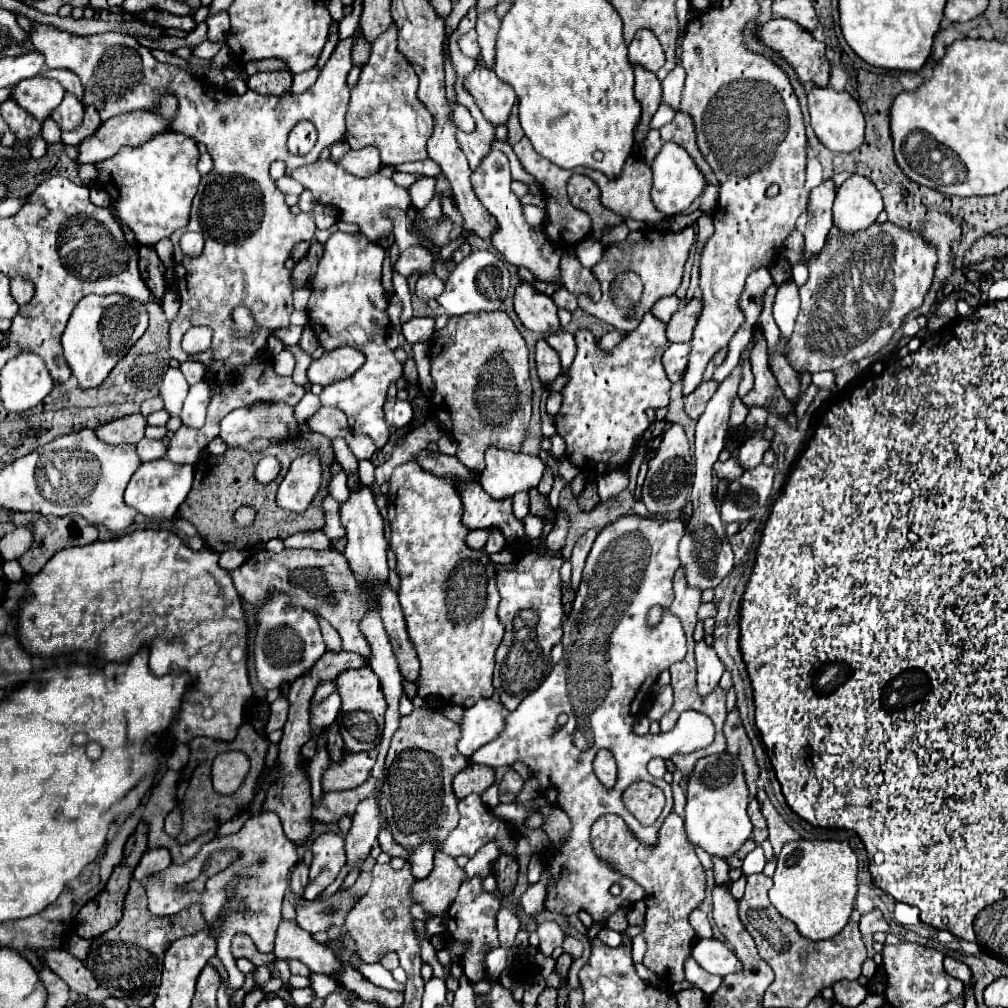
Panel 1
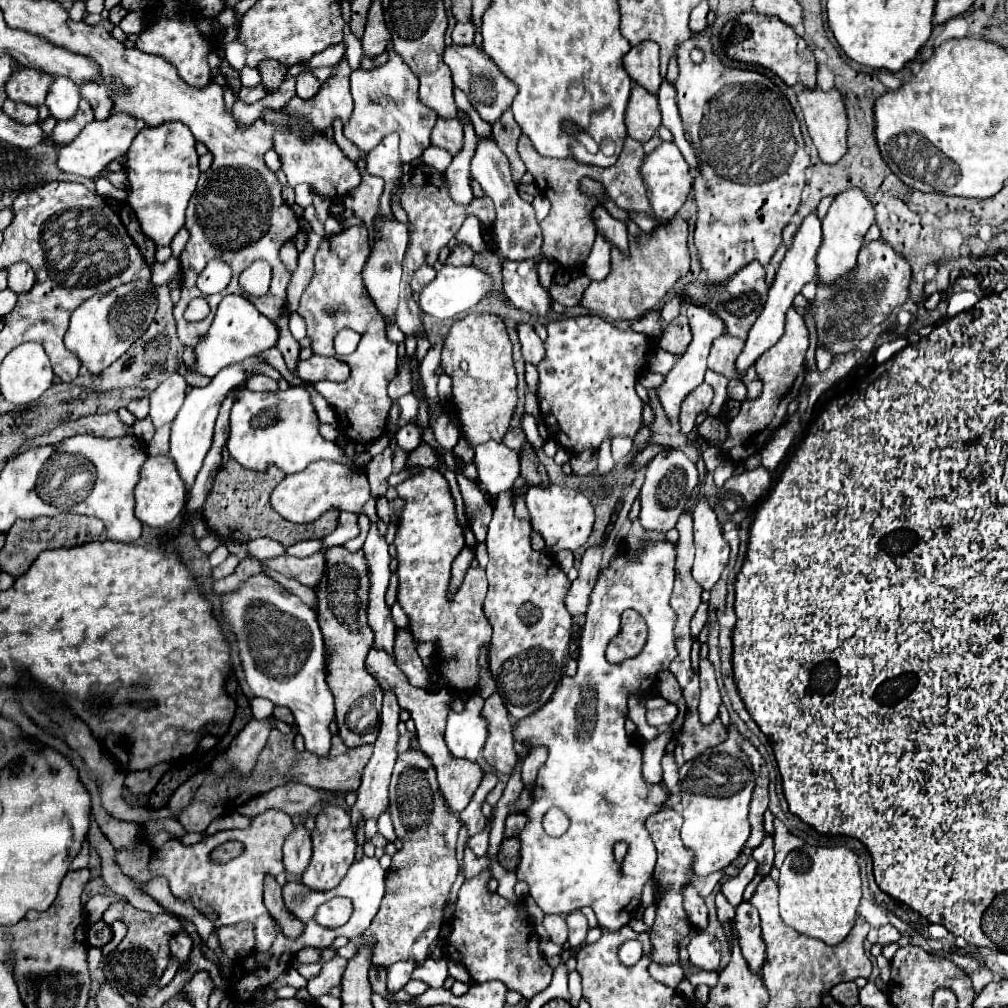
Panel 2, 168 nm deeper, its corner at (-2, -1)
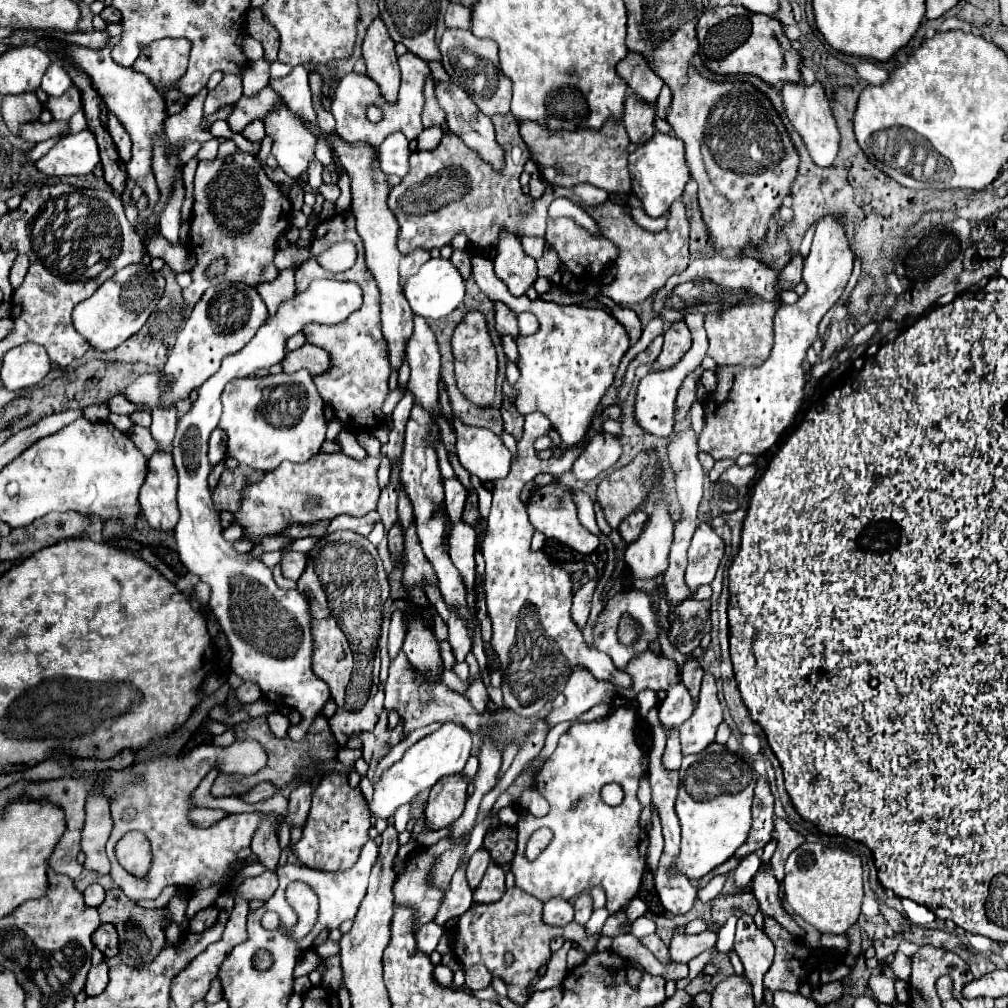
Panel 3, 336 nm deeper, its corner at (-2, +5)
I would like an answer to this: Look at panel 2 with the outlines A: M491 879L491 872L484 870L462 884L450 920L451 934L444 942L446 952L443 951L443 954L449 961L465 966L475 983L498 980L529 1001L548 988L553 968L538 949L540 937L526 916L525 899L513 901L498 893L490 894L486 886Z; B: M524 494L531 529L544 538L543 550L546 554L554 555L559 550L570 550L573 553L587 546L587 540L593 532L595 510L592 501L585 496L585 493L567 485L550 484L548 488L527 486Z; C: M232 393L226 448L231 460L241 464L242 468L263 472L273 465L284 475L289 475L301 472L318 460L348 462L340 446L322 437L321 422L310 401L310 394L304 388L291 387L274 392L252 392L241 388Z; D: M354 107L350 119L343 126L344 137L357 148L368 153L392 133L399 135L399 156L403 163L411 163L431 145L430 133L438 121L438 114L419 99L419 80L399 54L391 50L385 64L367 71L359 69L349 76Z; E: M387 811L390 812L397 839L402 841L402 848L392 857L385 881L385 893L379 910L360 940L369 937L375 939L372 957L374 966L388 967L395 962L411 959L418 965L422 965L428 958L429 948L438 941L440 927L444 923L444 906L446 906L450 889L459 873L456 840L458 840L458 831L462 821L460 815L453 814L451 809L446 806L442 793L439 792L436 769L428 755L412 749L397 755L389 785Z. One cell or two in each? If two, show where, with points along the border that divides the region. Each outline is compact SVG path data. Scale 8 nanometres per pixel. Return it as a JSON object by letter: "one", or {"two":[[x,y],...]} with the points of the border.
{"A":"one","B":"one","C":"one","D":"one","E":"one"}

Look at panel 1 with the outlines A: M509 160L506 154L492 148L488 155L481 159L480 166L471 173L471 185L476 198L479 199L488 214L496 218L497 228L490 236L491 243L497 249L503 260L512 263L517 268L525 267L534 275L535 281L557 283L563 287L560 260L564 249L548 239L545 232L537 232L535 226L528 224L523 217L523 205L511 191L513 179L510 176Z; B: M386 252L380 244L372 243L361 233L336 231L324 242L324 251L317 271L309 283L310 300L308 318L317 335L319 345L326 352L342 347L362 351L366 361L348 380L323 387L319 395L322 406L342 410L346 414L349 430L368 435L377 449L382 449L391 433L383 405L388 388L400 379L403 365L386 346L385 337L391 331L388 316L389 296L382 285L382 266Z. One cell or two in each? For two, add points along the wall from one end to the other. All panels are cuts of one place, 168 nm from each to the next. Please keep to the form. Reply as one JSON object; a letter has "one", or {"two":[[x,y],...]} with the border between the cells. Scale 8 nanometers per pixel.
{"A":"one","B":"one"}

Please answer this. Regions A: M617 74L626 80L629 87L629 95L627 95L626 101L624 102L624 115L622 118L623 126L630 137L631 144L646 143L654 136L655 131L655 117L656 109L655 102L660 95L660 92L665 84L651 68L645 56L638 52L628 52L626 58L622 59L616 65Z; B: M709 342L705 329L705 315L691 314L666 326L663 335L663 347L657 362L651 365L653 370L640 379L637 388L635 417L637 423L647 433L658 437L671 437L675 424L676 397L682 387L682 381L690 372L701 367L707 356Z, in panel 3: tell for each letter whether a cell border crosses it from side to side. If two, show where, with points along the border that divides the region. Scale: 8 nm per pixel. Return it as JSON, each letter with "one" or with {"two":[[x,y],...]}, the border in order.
{"A":{"two":[[630,92],[642,99],[654,105]]},"B":{"two":[[683,318],[690,332],[691,346],[670,367],[653,369]]}}

